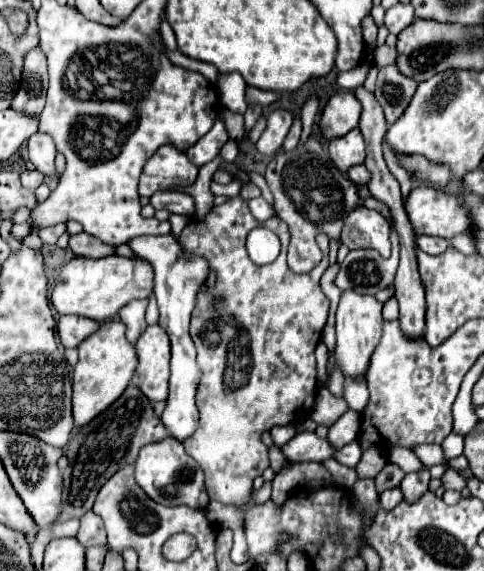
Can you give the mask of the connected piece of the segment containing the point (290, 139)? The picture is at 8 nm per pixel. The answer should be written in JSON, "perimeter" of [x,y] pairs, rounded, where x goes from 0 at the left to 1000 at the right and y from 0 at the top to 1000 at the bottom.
{"perimeter":[[[607,207],[599,229],[587,245],[583,256],[585,261],[589,264],[605,263],[618,250],[622,233],[624,233],[624,214],[618,207]]]}

